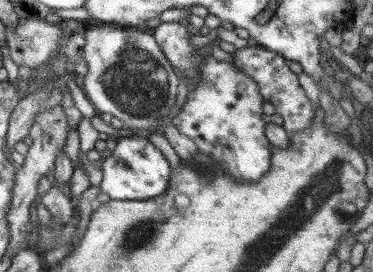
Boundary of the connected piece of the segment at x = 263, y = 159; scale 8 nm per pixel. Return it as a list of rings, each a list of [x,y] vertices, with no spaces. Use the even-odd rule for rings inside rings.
[[[212,54],[198,67],[200,83],[189,90],[181,112],[171,120],[181,135],[191,138],[198,151],[224,165],[235,179],[257,181],[270,170],[271,143],[261,117],[261,92],[255,80],[235,65],[218,61]]]

